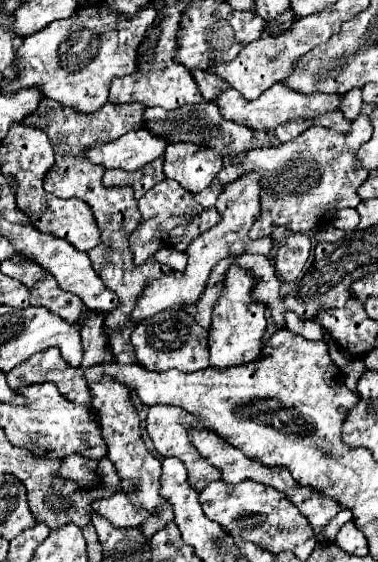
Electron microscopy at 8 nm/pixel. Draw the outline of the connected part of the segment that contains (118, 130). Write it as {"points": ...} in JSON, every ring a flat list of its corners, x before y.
{"points":[[44,99,40,103,38,111,24,119,24,123,42,129,54,147,56,163,52,165,50,173,46,173,44,183,42,183,46,187,46,193,56,195,56,197,78,197,78,199,86,201,92,207,92,213,94,213,98,227,102,231,102,243,98,247,90,249,88,255,90,255,90,261,92,261,96,273,100,275,102,283,110,291,114,291,120,299,118,307,114,307,106,315,106,325,110,329,118,329,116,335,110,335,110,345,114,349,116,361,122,365,136,363,134,349,130,345,130,333,136,327,136,323,132,323,128,319,130,309,136,303,136,297,142,293,146,283,150,283,150,279,158,279,166,271,172,271,172,269,170,267,162,269,162,265,156,259,150,259,142,265,132,263,132,253,128,249,128,237,140,225,140,219,142,219,138,213,138,201,134,197,134,189,130,189,130,187,104,187,102,185,102,166,86,161,82,157,82,151,86,145,94,145,100,141,114,141,118,135,124,135,132,129,140,129,144,125,142,113,144,113,144,107,140,103,124,103,124,105,106,103,96,113,86,115,86,113,78,113,70,107,58,105,56,101]]}

